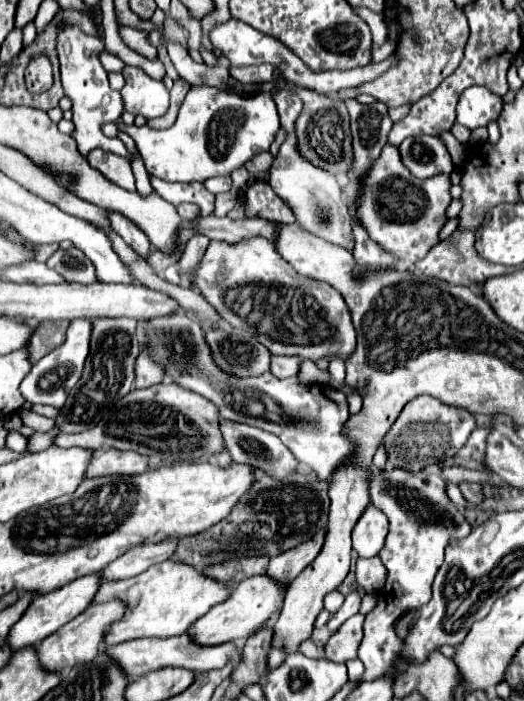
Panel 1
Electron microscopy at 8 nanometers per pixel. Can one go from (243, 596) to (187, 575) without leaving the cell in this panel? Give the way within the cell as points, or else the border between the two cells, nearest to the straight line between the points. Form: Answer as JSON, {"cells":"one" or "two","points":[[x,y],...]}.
{"cells":"two","points":[[188,632],[190,627],[200,617],[203,617],[212,610],[212,607],[228,600],[234,589],[239,585],[239,582]]}

